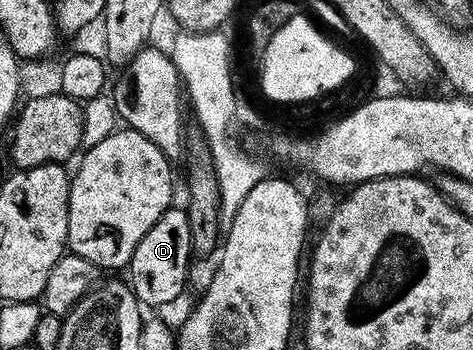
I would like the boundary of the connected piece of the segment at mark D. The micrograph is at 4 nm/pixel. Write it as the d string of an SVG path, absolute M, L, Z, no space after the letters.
M187 208L167 209L162 219L158 219L158 223L154 223L154 227L142 235L138 247L134 247L134 255L126 270L127 284L141 306L172 305L183 295L188 285L188 268L192 260L194 254Z

